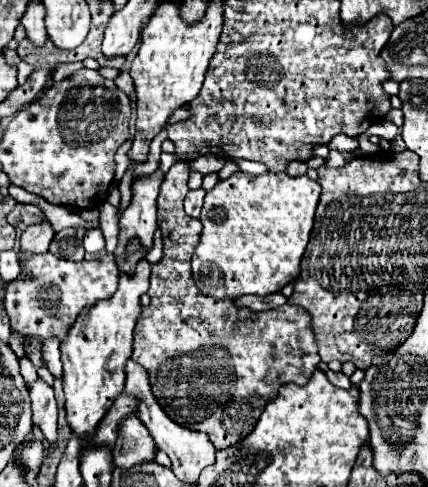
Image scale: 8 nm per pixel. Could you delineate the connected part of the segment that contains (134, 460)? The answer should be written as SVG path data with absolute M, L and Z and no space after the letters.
M129 417L121 429L119 439L113 447L113 461L119 469L129 469L143 461L153 461L157 453L157 443L141 423L139 417Z

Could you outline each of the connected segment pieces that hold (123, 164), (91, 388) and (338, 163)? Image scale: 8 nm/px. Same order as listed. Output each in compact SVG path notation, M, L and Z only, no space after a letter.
M127 141L125 145L121 145L119 151L117 151L117 155L115 155L115 163L117 163L117 167L115 167L115 181L113 181L115 185L121 183L123 173L125 173L127 167L129 167L129 157L127 157L129 149L131 149L131 141Z
M141 261L137 265L133 277L121 275L117 293L111 299L95 303L93 307L85 307L77 323L71 327L67 339L61 343L67 423L79 437L93 435L111 403L119 393L123 393L125 363L129 361L133 351L133 329L141 313L139 297L149 289L149 275L151 267L147 261Z
M331 150L329 156L325 159L324 164L329 167L343 167L354 158L353 153L340 153L336 150Z

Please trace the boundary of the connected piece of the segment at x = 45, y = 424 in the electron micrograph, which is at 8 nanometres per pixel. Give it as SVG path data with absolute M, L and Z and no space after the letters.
M37 379L29 391L33 407L33 427L43 433L43 441L49 449L57 449L57 403L53 397L53 389L43 379Z

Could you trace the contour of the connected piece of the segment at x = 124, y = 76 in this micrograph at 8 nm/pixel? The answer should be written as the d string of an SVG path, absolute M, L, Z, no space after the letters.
M121 71L121 75L115 79L115 85L117 85L123 93L127 93L127 95L133 93L133 79L131 79L131 75L129 75L127 71Z

